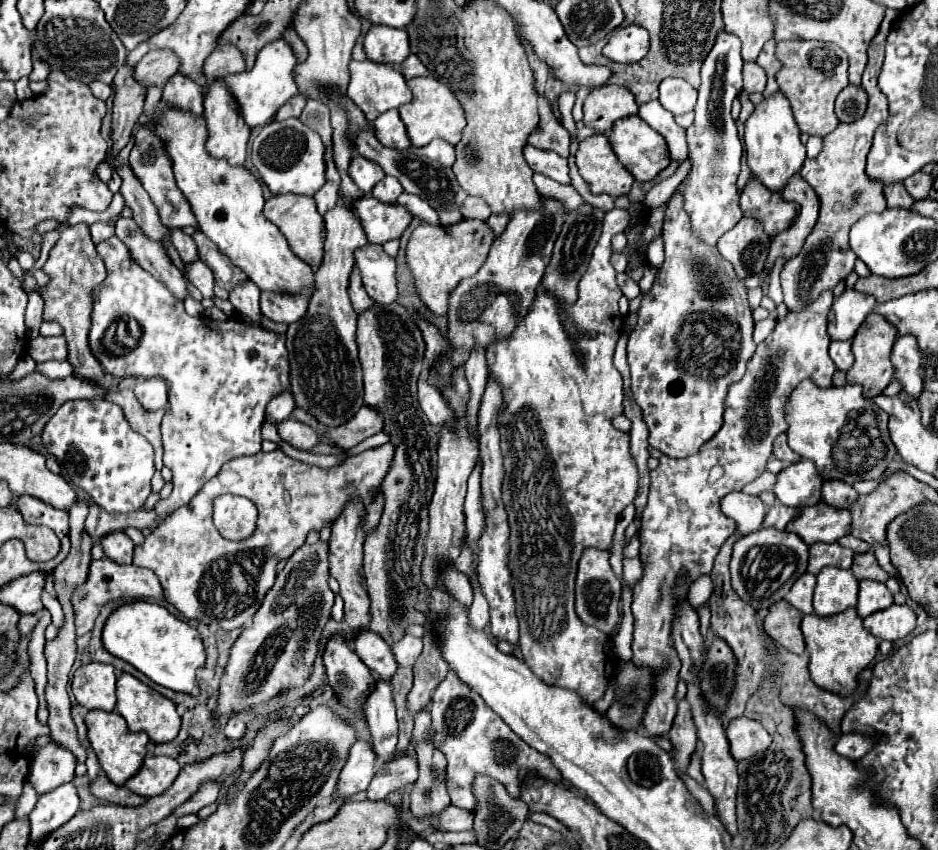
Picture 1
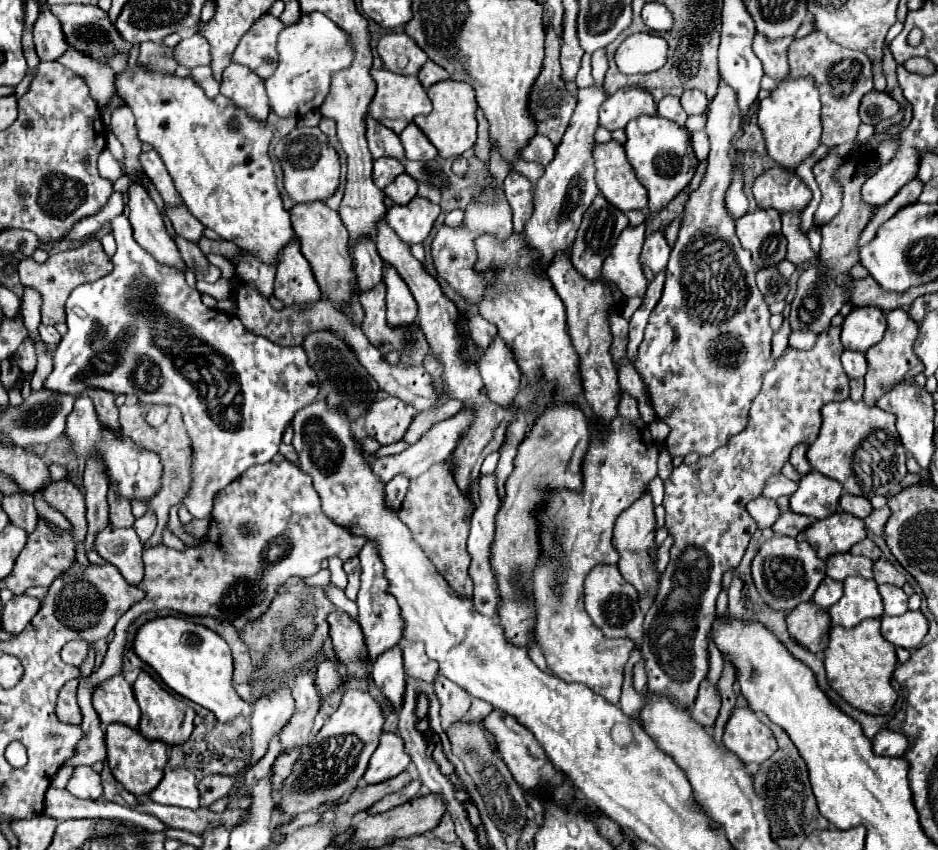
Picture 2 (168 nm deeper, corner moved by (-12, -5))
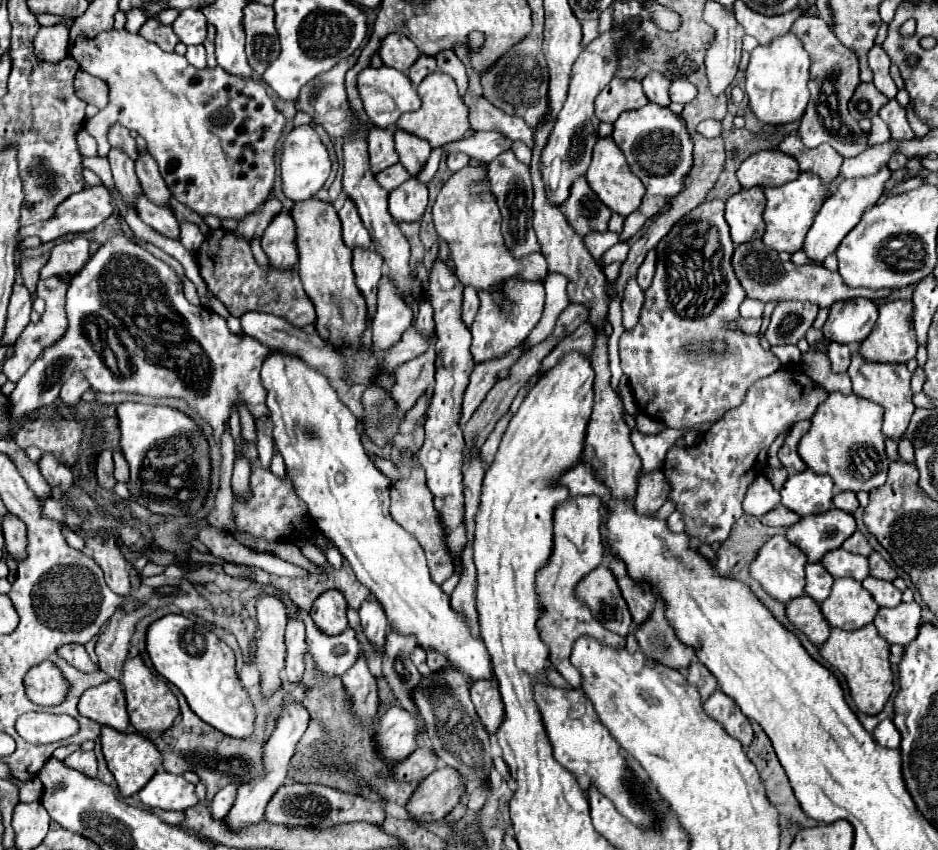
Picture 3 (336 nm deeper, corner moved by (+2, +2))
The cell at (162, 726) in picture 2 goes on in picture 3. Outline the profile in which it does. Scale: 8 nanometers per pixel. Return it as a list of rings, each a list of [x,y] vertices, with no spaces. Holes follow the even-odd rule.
[[[141,655],[131,657],[131,659],[125,661],[121,685],[123,685],[123,691],[125,691],[129,721],[131,721],[131,725],[137,731],[157,731],[157,733],[163,733],[179,717],[177,697],[171,693],[171,689],[165,685],[163,679],[159,679],[157,675],[153,675],[153,671],[145,665],[145,661],[143,661]]]

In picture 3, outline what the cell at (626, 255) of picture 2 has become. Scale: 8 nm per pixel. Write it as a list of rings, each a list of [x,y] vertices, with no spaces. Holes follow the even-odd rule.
[[[605,231],[605,233],[589,233],[589,237],[585,237],[585,245],[589,249],[589,253],[597,259],[601,257],[609,247],[613,247],[619,241],[617,233]]]

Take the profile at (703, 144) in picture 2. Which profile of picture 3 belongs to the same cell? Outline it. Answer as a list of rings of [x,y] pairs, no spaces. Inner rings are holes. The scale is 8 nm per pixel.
[[[707,119],[705,123],[698,125],[697,132],[705,137],[719,137],[721,135],[721,121],[717,119]]]

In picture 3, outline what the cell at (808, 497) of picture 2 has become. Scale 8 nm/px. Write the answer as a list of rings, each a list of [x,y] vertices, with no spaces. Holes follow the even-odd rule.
[[[811,469],[803,471],[803,473],[795,473],[791,475],[783,489],[781,489],[781,503],[789,509],[793,509],[797,515],[805,517],[805,515],[817,515],[817,513],[825,513],[833,507],[831,503],[833,499],[833,479],[829,475],[817,475]]]

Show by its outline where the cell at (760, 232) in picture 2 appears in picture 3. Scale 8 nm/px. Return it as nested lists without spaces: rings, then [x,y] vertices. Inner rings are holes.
[[[761,187],[741,189],[739,193],[731,195],[725,205],[725,219],[731,227],[735,245],[763,237],[765,221],[761,213],[765,209],[765,195]]]

